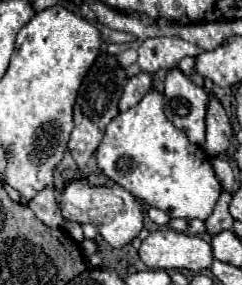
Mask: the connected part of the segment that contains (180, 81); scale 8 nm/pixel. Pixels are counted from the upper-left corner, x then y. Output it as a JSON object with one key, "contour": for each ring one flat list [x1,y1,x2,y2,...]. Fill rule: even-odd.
{"contour":[[171,69,165,79,163,95,163,111,167,119,181,129,193,145,203,147,205,111,209,103,209,93,205,87,195,85,179,69]]}

